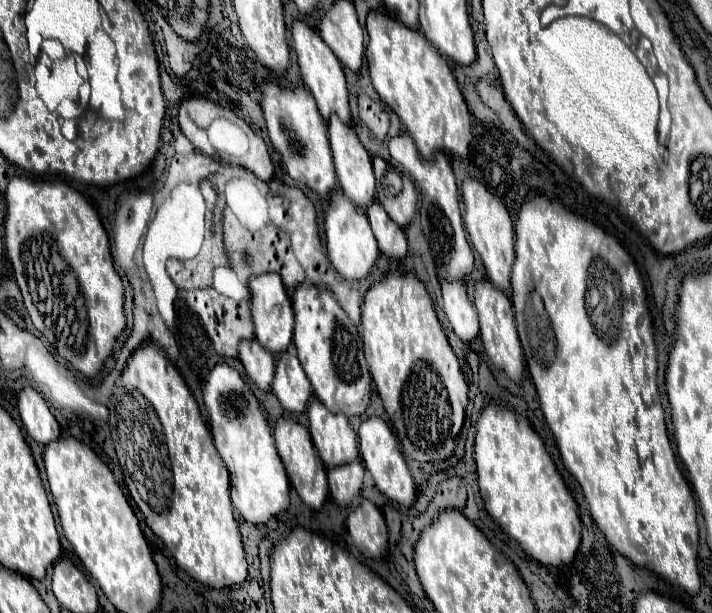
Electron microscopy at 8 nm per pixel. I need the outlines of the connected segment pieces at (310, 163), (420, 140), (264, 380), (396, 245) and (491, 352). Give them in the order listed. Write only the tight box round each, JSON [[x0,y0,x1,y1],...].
[[261,82,337,198],[367,12,471,160],[239,340,275,392],[365,204,407,260],[473,280,525,384]]

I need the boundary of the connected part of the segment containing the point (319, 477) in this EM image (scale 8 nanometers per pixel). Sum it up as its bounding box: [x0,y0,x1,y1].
[275,418,329,510]

